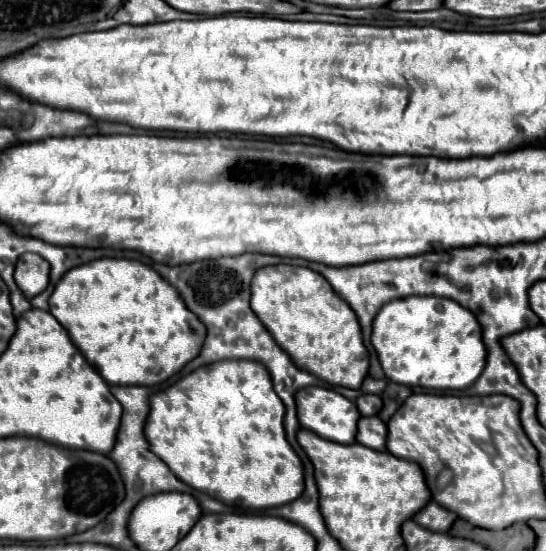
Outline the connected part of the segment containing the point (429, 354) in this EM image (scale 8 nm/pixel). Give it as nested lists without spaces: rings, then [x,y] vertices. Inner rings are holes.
[[[408,296],[384,304],[374,320],[372,344],[386,378],[404,386],[434,390],[472,386],[482,374],[488,356],[476,316],[458,302],[440,296]]]

